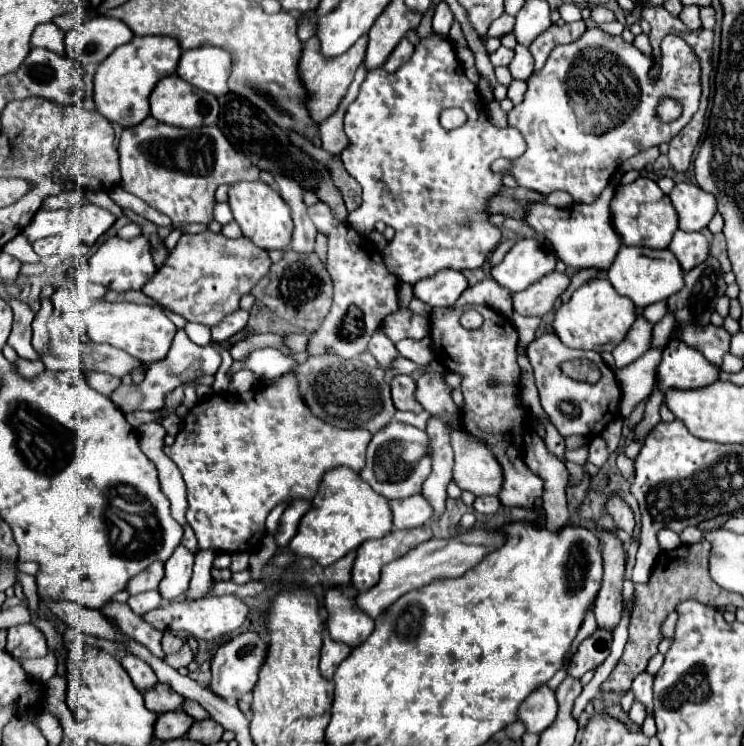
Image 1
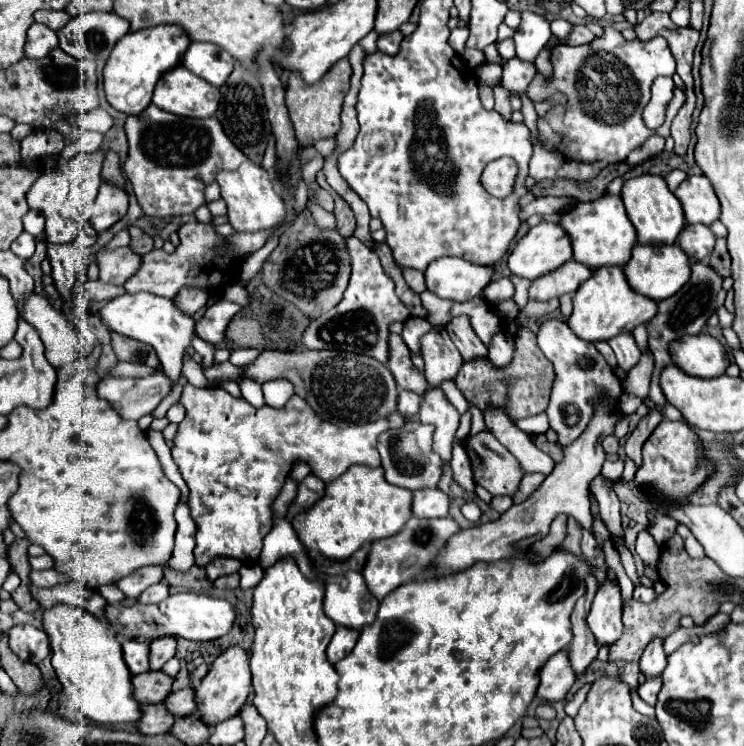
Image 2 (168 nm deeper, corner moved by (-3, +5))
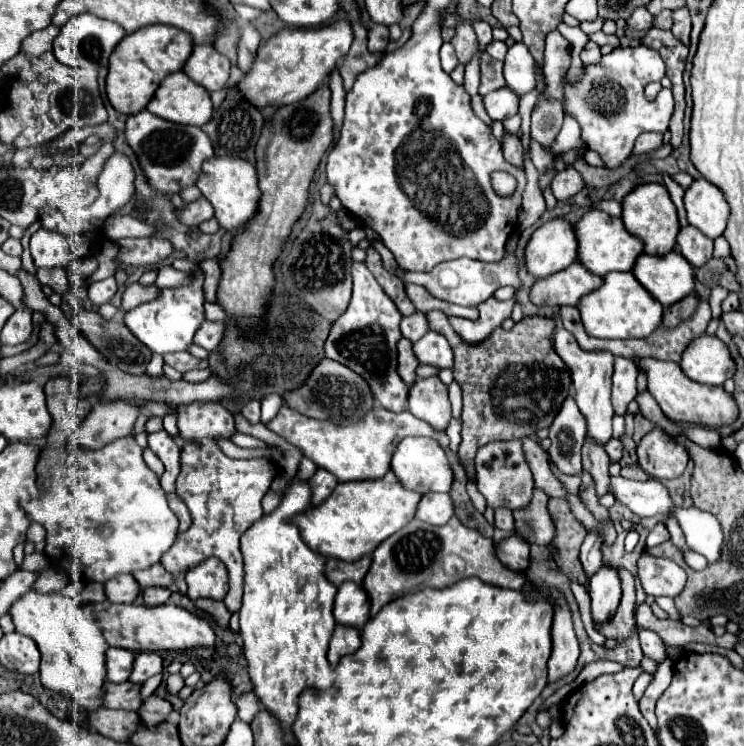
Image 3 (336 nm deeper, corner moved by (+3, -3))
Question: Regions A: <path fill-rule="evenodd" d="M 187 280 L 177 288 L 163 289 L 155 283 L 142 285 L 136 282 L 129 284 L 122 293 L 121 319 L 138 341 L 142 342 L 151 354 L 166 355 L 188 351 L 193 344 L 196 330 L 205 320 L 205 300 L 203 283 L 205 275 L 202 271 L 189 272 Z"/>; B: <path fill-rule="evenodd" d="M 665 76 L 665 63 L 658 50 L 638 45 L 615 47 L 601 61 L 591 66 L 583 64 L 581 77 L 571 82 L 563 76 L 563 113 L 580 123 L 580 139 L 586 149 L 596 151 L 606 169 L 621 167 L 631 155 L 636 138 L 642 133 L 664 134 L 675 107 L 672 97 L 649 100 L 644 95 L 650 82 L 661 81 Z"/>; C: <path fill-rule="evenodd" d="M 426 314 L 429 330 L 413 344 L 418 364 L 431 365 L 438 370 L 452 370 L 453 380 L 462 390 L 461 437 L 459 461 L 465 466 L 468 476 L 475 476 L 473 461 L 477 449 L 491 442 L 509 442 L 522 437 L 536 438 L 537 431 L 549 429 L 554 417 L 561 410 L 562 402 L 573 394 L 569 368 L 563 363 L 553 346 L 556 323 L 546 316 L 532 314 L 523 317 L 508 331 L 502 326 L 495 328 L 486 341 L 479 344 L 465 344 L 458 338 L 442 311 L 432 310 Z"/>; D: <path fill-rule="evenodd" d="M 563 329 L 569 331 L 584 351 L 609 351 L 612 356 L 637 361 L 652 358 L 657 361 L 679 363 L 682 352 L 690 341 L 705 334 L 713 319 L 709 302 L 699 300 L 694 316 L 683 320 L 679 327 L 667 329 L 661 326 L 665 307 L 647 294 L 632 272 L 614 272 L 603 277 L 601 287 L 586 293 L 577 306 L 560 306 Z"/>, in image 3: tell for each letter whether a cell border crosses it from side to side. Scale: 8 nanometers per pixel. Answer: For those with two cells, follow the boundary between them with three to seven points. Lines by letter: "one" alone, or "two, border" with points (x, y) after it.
A: two, border (162, 291), (152, 300), (142, 302), (121, 313)
B: one
C: two, border (429, 330), (439, 332), (451, 347), (452, 369)
D: two, border (577, 306), (580, 322), (585, 331), (599, 338), (642, 337), (660, 326)

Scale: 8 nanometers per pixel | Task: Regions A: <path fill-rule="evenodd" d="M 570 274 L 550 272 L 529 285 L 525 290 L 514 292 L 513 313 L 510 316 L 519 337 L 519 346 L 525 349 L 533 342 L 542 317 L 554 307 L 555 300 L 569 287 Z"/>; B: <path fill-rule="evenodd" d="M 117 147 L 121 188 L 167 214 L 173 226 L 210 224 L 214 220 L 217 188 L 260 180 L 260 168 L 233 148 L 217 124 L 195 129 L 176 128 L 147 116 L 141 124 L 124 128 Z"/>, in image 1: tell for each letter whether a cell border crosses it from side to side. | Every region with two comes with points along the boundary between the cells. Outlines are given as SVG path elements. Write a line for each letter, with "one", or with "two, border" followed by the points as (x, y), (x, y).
A: two, border (513, 311), (525, 316), (541, 317)
B: one

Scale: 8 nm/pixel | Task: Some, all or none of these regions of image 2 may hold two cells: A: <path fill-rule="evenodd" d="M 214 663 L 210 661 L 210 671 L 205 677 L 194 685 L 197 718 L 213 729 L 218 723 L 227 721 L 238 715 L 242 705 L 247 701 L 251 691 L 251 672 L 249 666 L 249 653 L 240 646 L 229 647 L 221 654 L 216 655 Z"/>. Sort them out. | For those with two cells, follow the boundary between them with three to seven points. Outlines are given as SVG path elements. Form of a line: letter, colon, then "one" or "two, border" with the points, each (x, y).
A: one

